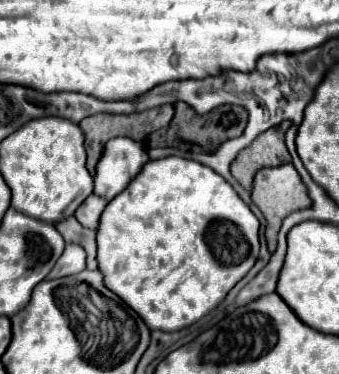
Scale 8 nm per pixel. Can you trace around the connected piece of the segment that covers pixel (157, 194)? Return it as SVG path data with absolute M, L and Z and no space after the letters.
M178 156L150 160L146 164L146 168L126 186L126 190L120 192L114 200L110 200L108 210L104 210L104 218L100 218L100 226L98 226L98 270L104 274L104 282L108 282L108 288L114 290L114 294L120 294L120 298L124 298L124 302L128 302L128 306L132 306L144 318L144 322L148 322L150 330L164 330L164 332L182 330L182 328L198 322L210 310L214 310L226 298L226 294L234 288L234 284L240 282L248 274L248 270L258 260L258 252L260 252L258 230L260 230L260 222L254 216L254 212L234 192L234 188L224 178L220 178L220 174L216 174L212 168L208 168L200 162L194 162L194 160L178 158Z

